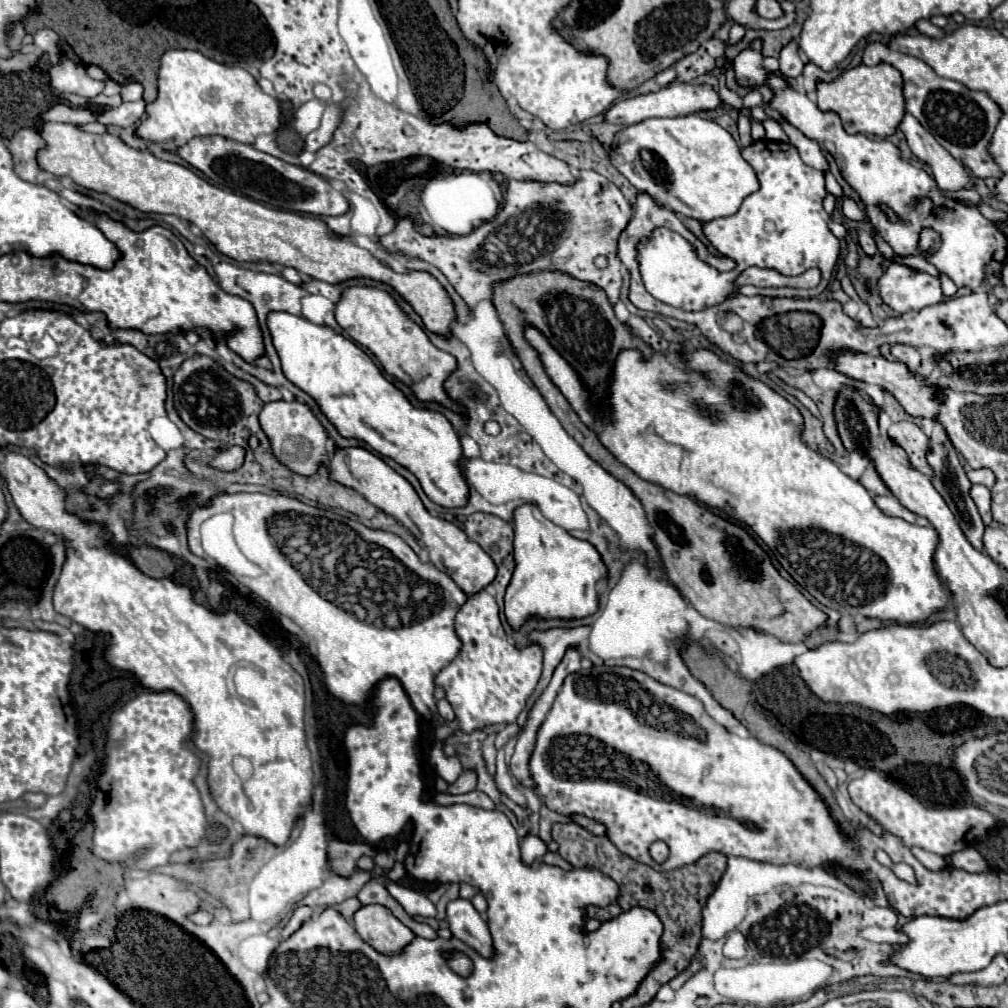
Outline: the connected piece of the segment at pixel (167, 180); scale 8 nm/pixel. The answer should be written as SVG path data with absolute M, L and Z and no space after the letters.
M47 122L41 126L41 138L45 140L45 148L39 150L37 164L55 178L67 176L77 186L109 194L145 214L173 214L187 220L189 224L199 226L203 236L221 254L239 262L277 262L329 284L339 284L349 278L381 280L393 286L415 308L431 332L451 334L449 322L455 318L455 310L443 286L431 274L397 274L367 250L341 238L335 240L333 232L321 218L275 210L247 196L225 192L197 176L193 170L159 160L149 152L135 150L113 134L89 134L79 130L77 124Z

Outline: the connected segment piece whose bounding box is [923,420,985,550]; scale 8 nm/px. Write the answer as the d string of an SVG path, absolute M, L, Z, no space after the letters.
M927 420L923 430L927 432L929 440L931 440L931 452L927 456L927 462L931 464L931 468L935 470L935 480L933 480L933 486L935 490L943 496L943 500L947 502L947 506L951 508L955 520L959 522L963 534L967 536L967 540L977 548L977 550L983 550L983 542L981 542L981 536L983 536L983 530L985 530L985 524L981 522L981 516L977 512L977 506L973 504L971 496L969 496L969 488L971 488L971 482L963 470L963 466L959 464L959 454L957 450L953 448L953 444L949 442L943 426L935 420Z

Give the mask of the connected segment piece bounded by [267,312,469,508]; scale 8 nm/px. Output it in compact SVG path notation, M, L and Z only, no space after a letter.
M271 312L267 324L283 364L283 374L291 384L307 392L317 402L319 410L327 416L327 420L337 428L337 432L343 438L361 440L373 452L389 456L397 464L405 466L411 474L417 476L423 492L437 506L459 508L469 502L469 484L463 474L463 448L455 428L441 412L413 406L409 398L381 374L381 370L371 362L371 358L359 346L355 346L349 338L333 332L331 328L317 326L307 318L293 316L287 312Z

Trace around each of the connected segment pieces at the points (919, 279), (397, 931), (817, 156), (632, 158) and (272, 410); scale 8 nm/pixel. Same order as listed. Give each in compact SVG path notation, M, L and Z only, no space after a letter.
M889 264L885 274L879 278L879 292L887 306L897 312L923 310L925 306L937 304L943 298L941 284L929 274L915 274L907 266Z
M361 906L355 912L353 924L359 936L385 956L403 952L403 948L415 938L415 934L383 906Z
M783 124L783 130L785 130L785 134L787 134L789 140L791 140L791 144L797 148L801 160L803 160L807 166L817 168L817 170L827 170L827 168L829 168L829 166L827 166L827 160L825 160L825 156L823 156L823 152L821 152L821 146L819 146L815 140L807 138L803 132L799 132L799 130L797 130L795 126L791 126L791 124Z
M697 114L681 118L649 118L615 136L613 166L659 206L675 214L711 222L739 210L745 196L759 190L755 170L741 156L739 144L717 122Z
M299 400L269 402L263 406L263 410L259 414L259 424L269 438L273 456L293 474L313 476L321 468L321 464L327 462L327 450L325 450L327 432L321 426L321 422L315 418L315 414L309 410L307 404L303 404Z

